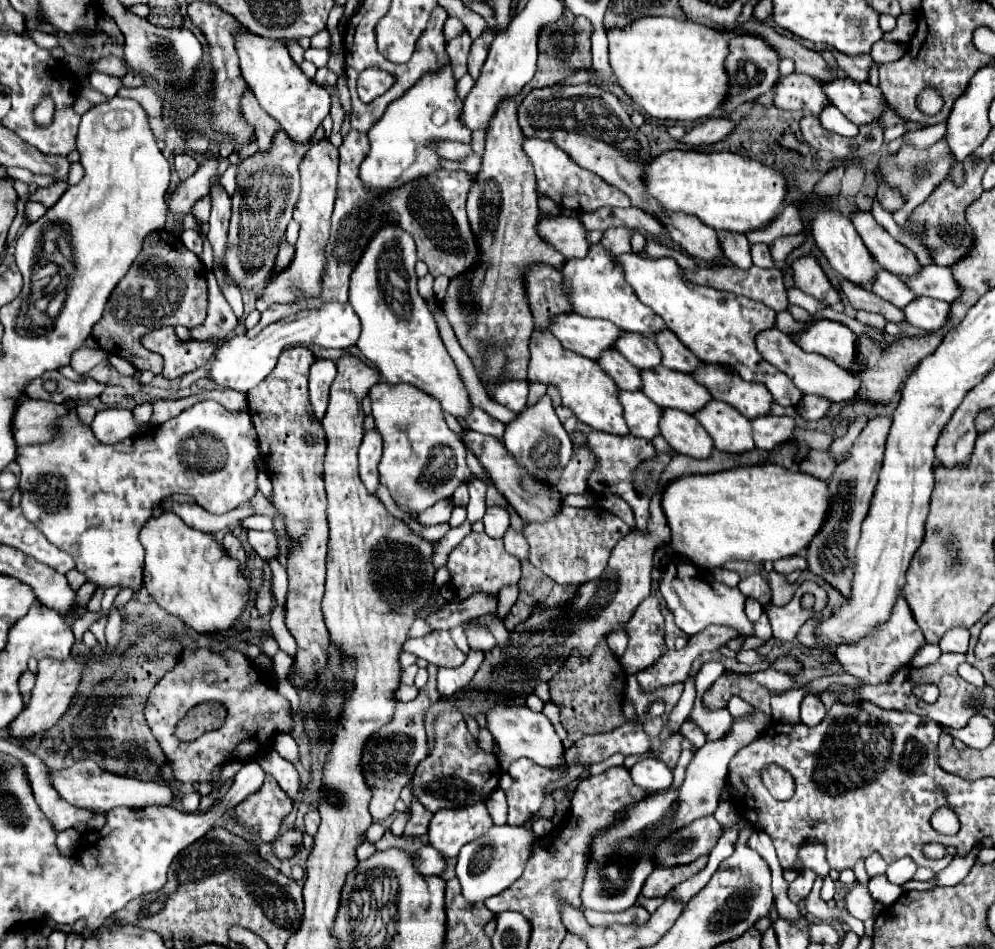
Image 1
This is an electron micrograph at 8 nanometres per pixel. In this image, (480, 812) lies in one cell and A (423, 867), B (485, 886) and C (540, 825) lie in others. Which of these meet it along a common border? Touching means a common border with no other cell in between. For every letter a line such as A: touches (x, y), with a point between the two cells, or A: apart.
A: touches (438, 851)
B: touches (473, 839)
C: apart

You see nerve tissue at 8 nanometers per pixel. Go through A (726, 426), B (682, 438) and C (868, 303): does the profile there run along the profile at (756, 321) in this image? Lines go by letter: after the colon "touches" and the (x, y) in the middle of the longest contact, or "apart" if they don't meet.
A: apart
B: apart
C: apart

